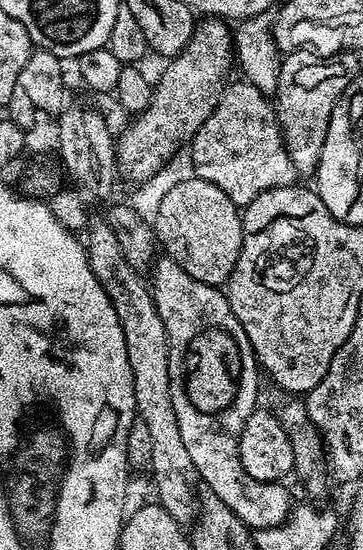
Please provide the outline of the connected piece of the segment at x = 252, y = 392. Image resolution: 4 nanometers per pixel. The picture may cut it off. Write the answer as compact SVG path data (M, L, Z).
M169 257L157 258L150 272L154 305L162 317L162 325L166 325L170 401L174 401L174 417L178 417L182 442L199 480L207 490L217 494L249 530L280 527L287 522L294 506L286 484L258 481L246 473L241 461L241 433L249 408L253 406L251 403L260 391L262 375L254 349L242 325L238 325L238 317L234 317L234 309L230 309L227 294L219 286L196 281L178 261Z

